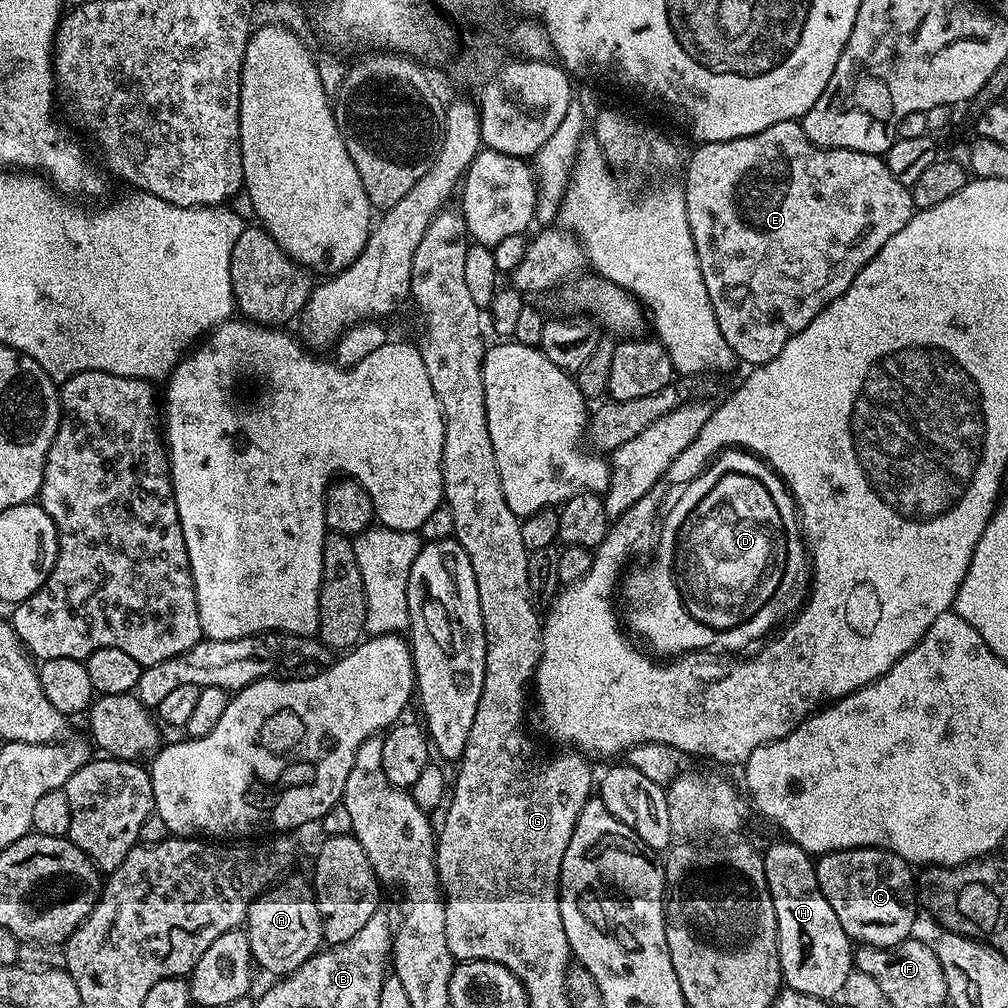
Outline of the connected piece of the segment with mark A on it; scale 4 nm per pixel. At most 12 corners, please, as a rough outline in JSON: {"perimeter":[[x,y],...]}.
{"perimeter":[[305,877],[248,907],[255,967],[292,975],[321,951],[324,919]]}

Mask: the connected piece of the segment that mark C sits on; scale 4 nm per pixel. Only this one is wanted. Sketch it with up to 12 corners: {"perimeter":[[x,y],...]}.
{"perimeter":[[848,848],[815,861],[849,940],[889,948],[913,935],[907,860]]}

